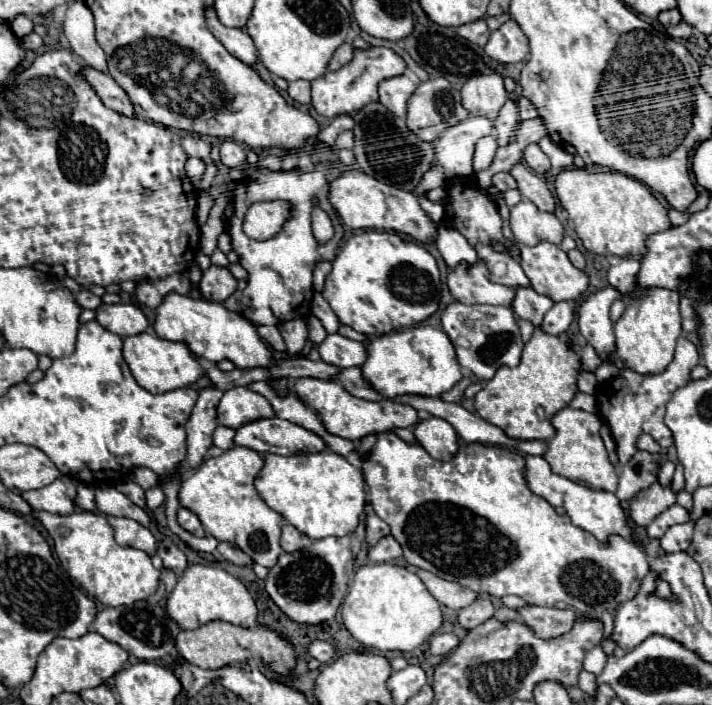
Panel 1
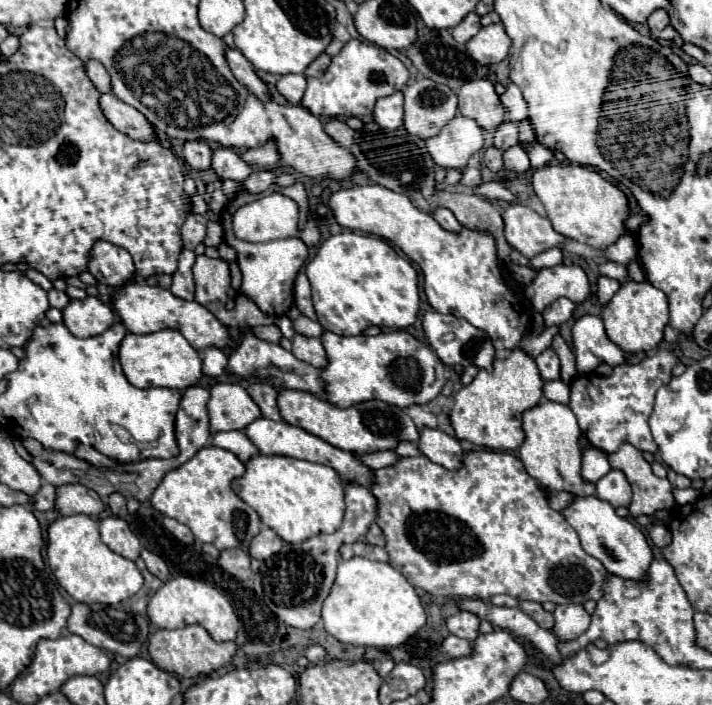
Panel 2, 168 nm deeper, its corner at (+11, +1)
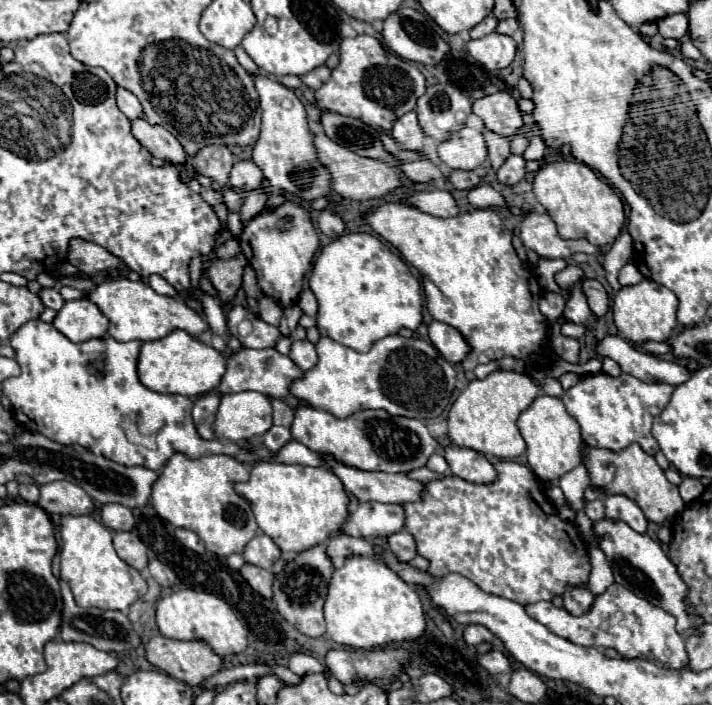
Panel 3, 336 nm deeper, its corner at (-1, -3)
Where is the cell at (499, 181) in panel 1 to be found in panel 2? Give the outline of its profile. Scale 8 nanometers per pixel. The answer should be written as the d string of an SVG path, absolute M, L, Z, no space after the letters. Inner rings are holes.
M466 167L462 169L462 179L460 179L462 185L466 187L478 187L482 183L482 175L480 175L480 169L476 167Z

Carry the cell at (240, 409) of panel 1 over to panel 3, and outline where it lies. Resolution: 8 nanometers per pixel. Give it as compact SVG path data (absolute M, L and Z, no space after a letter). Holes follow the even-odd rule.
M254 391L222 395L214 421L216 439L248 441L262 437L270 427L272 405L266 395Z

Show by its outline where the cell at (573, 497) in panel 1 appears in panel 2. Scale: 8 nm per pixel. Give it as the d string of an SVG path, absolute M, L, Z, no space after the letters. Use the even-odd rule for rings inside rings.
M596 495L574 497L572 503L562 509L562 515L576 529L584 551L588 555L596 557L598 561L602 561L602 565L612 575L618 575L624 579L636 579L636 581L646 579L646 571L652 561L652 549L650 549L644 533L628 519L618 517L614 507L608 501L604 501Z

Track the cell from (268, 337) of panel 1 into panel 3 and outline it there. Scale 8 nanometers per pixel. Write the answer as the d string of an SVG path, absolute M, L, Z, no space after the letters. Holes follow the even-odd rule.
M242 349L228 357L228 367L218 385L218 391L222 395L240 393L240 391L256 391L272 399L284 399L290 393L288 391L290 383L298 377L302 377L302 371L290 361L290 357L278 353L276 349Z

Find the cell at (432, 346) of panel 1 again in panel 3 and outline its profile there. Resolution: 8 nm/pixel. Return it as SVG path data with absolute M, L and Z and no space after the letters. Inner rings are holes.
M388 335L372 345L368 353L348 349L334 339L322 337L316 343L316 367L304 371L300 379L290 383L290 395L306 401L310 407L324 409L344 419L362 409L384 409L390 415L436 419L450 403L456 371L438 351L420 339L404 339Z

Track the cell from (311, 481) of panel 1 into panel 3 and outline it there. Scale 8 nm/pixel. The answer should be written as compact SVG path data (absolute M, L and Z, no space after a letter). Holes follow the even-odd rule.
M260 461L252 465L250 479L236 483L236 493L252 505L256 523L282 553L308 551L334 533L340 531L342 521L348 517L348 497L342 481L324 467L284 465Z

